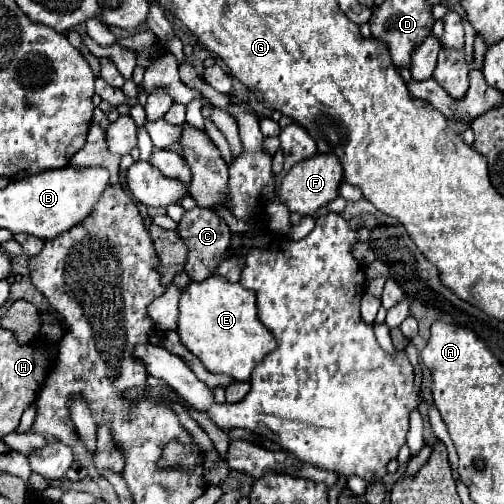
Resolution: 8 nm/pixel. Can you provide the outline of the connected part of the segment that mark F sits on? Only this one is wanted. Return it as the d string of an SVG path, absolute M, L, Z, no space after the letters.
M315 154L313 158L307 158L291 168L291 172L283 178L279 196L283 204L301 216L313 216L319 208L327 206L331 200L339 196L339 184L343 182L343 166L339 164L339 158L335 154Z

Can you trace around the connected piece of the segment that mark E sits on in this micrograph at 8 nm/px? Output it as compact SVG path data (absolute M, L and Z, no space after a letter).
M215 274L203 282L191 282L179 300L181 342L203 362L209 372L227 374L237 382L249 382L255 366L275 350L275 336L257 318L255 294L241 284L231 284Z

